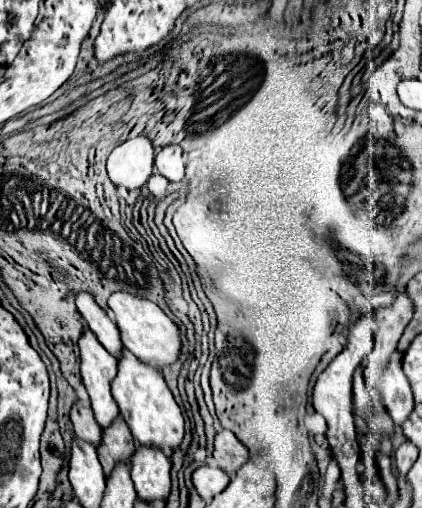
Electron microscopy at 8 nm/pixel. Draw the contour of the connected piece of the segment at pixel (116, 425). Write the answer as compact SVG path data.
M118 415L110 427L102 429L102 441L98 445L98 459L104 467L104 475L112 473L116 461L130 463L134 449L136 449L136 441L126 421Z

